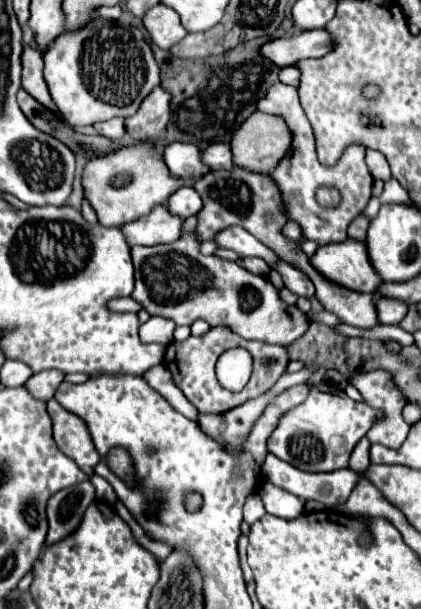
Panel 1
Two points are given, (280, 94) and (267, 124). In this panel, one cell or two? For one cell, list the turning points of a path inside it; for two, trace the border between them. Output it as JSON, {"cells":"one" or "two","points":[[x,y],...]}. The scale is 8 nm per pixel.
{"cells":"two","points":[[258,110],[263,113],[283,117],[292,131],[292,150],[290,150],[287,159],[282,160],[279,168],[276,168],[271,174]]}

